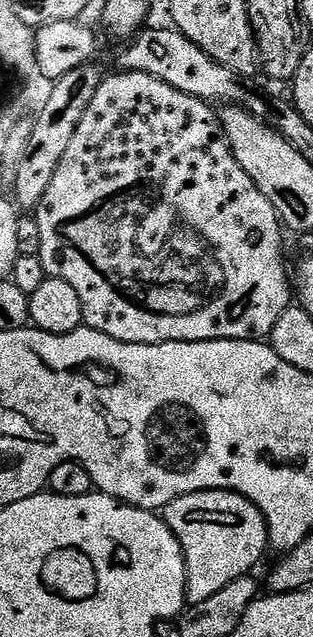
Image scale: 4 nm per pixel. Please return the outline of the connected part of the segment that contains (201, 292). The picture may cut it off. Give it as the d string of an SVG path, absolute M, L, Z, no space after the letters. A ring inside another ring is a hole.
M126 70L119 72L117 76L108 75L100 82L96 97L93 98L88 109L85 110L84 117L81 118L76 133L73 134L73 140L69 144L64 157L61 158L60 165L57 166L56 173L53 174L53 180L49 182L49 188L45 190L44 197L41 198L38 209L34 213L35 221L38 222L41 230L41 250L38 256L45 266L48 277L61 282L69 282L69 286L73 286L73 290L77 290L77 294L81 297L83 323L86 327L97 330L101 334L109 334L109 338L119 340L122 344L164 344L165 342L205 342L206 340L262 341L264 338L270 337L273 326L277 326L281 314L285 314L293 304L293 284L289 279L289 272L287 276L287 264L283 261L285 229L277 210L273 210L273 202L269 202L269 198L265 198L265 194L261 194L261 190L257 190L253 178L249 178L249 174L245 174L245 170L241 170L241 162L237 162L237 158L233 158L233 150L223 138L223 125L220 117L212 105L208 104L206 100L193 98L189 94L185 94L181 90L177 90L173 86L169 86L144 72L128 72Z

